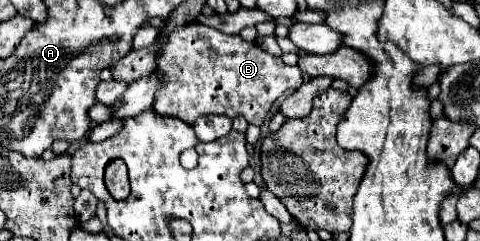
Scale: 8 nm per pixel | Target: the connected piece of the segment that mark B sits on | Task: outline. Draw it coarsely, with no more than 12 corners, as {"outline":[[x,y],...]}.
{"outline":[[192,22],[158,34],[152,110],[262,126],[298,66]]}

